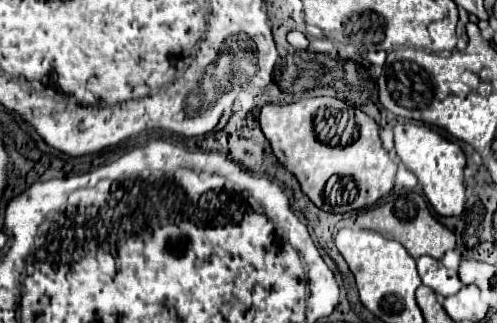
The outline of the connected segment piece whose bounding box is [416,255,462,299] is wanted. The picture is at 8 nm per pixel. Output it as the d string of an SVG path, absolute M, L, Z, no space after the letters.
M424 255L416 261L416 265L418 265L418 273L420 273L422 283L432 287L438 297L446 299L462 289L462 281L460 281L458 273L444 267L440 259Z

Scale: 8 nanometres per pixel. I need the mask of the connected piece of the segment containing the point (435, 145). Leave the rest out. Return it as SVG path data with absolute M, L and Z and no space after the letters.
M396 125L394 143L400 161L418 177L430 205L438 215L452 217L464 211L464 167L466 157L458 143L442 137L426 125Z

